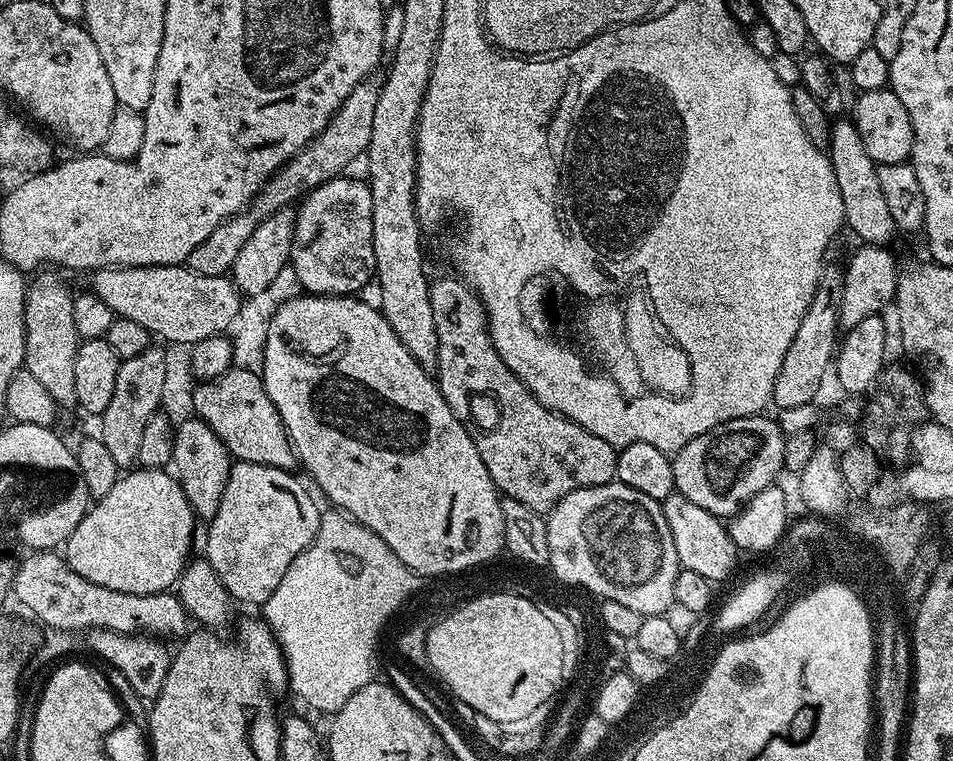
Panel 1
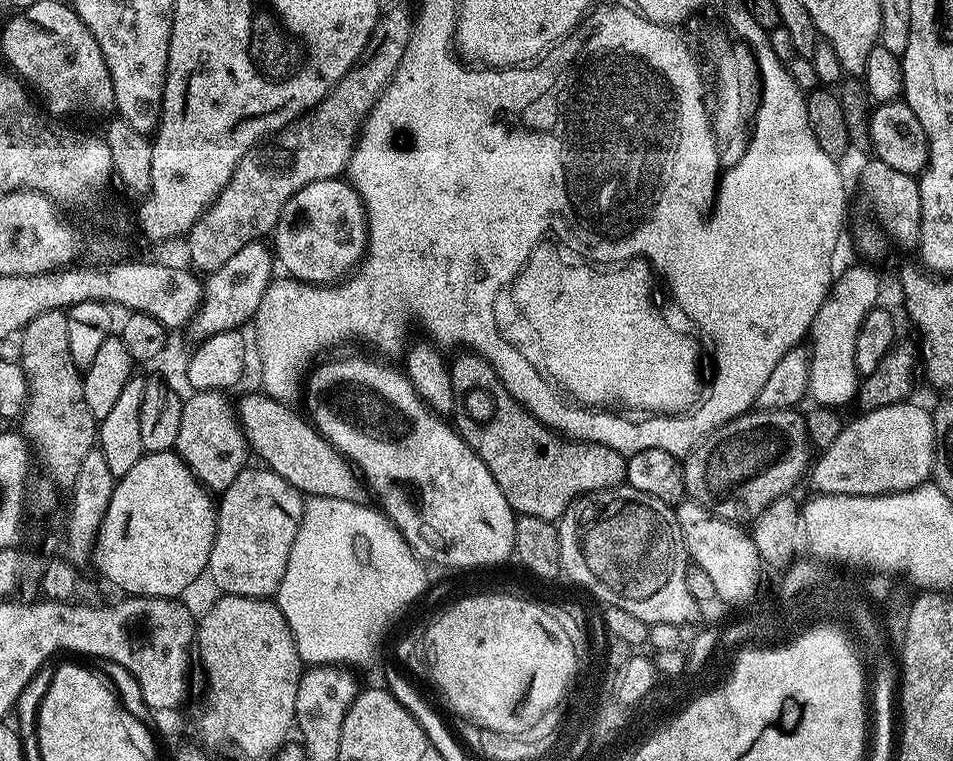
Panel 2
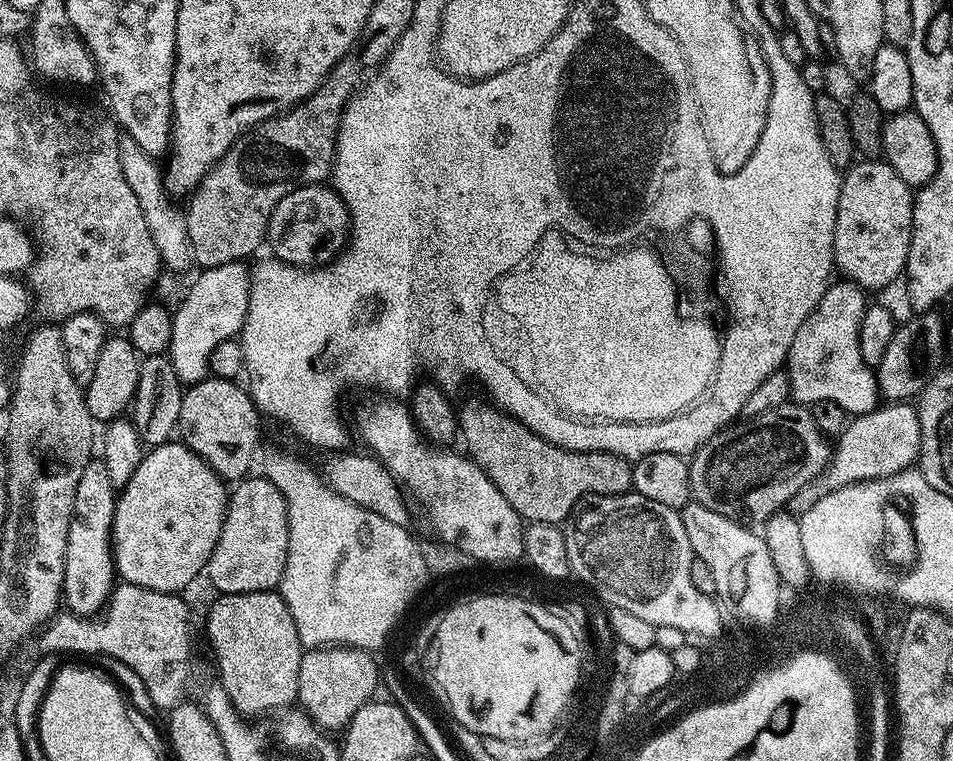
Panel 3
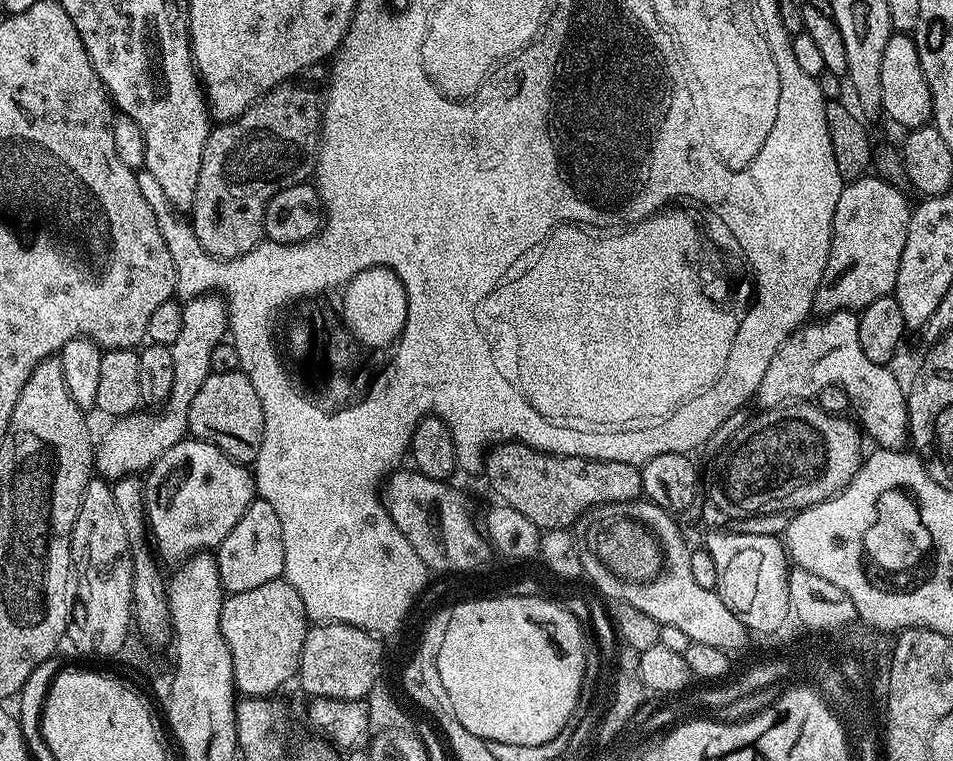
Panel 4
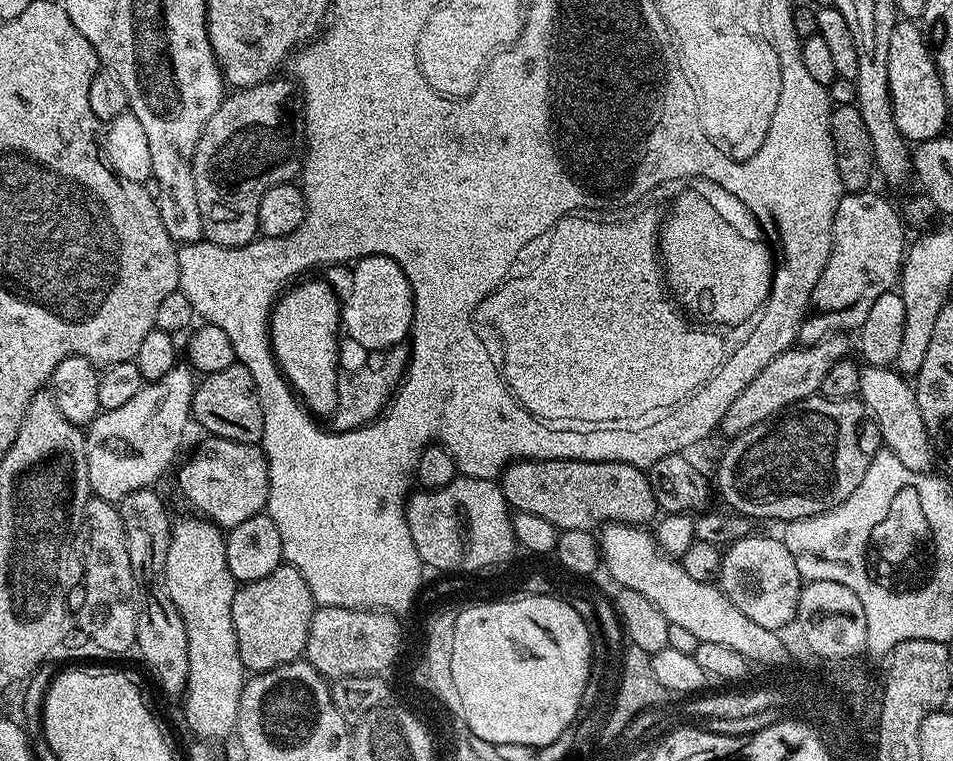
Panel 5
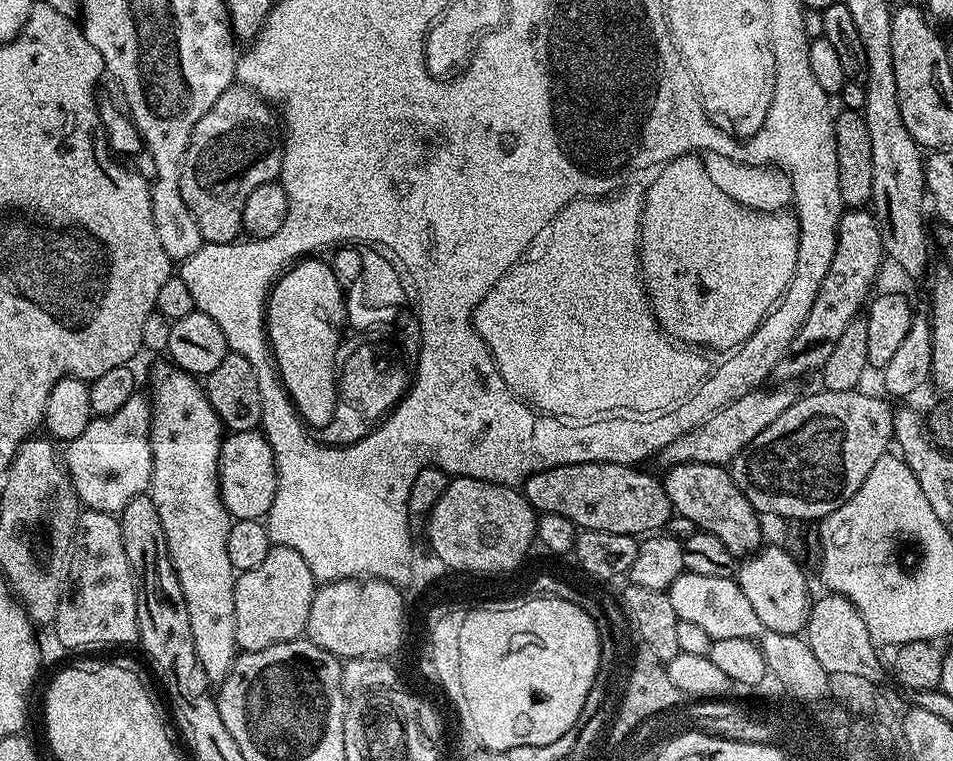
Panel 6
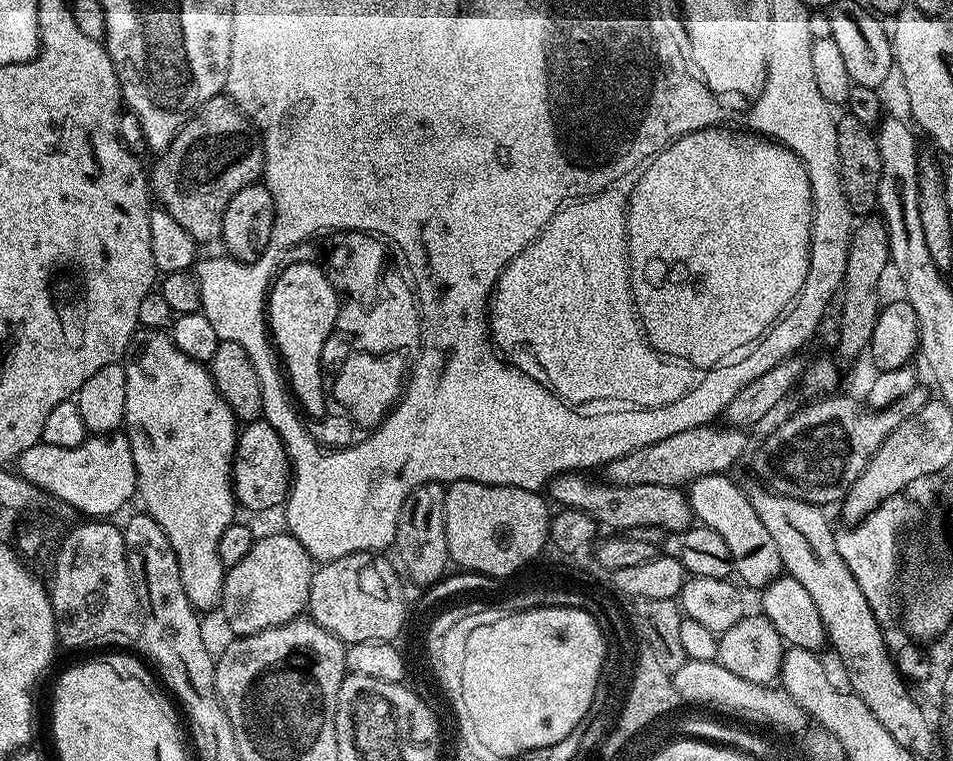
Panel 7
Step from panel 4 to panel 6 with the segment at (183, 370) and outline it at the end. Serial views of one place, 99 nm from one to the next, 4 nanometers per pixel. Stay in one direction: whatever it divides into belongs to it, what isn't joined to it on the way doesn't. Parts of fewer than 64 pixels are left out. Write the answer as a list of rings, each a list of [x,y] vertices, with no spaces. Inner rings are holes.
[[[137,394],[112,416],[96,416],[78,438],[67,441],[62,459],[81,505],[93,512],[119,514],[135,496],[143,496],[152,483],[152,417],[154,404]]]

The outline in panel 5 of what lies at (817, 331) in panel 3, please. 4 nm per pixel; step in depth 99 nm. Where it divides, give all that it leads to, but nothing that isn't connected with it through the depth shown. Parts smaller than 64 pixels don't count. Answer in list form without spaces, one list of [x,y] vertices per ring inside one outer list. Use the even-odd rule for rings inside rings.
[[[837,334],[828,336],[817,344],[787,348],[782,354],[775,356],[770,366],[766,366],[766,370],[762,370],[762,374],[758,374],[758,378],[754,378],[754,382],[750,382],[750,386],[746,386],[746,390],[742,390],[738,398],[734,398],[730,410],[726,410],[722,418],[719,431],[725,432],[725,437],[728,438],[741,436],[746,430],[766,422],[771,416],[780,415],[790,405],[817,395],[822,378],[826,378],[830,366],[849,355],[848,340],[847,335]],[[868,366],[861,371],[858,396],[876,420],[883,447],[893,452],[898,462],[902,462],[902,466],[910,466],[910,470],[928,472],[932,460],[934,464],[934,449],[922,422],[922,410],[918,410],[915,387],[891,367]]]

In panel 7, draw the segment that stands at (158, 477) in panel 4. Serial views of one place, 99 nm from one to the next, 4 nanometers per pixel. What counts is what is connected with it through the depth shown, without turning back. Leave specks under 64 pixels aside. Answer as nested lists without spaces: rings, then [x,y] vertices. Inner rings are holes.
[[[267,418],[247,421],[239,429],[236,438],[236,456],[232,459],[232,491],[236,494],[236,503],[241,509],[249,508],[252,512],[268,512],[271,508],[279,509],[287,501],[288,490],[292,487],[292,463],[288,461],[286,446],[278,438],[278,430],[270,426]]]

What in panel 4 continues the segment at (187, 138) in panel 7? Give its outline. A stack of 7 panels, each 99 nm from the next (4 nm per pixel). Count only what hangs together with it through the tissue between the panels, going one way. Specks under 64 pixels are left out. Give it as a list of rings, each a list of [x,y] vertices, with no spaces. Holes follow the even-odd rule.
[[[289,82],[280,84],[277,88],[272,88],[261,100],[257,100],[255,104],[250,105],[242,115],[236,116],[233,120],[227,122],[217,123],[208,133],[208,141],[202,150],[202,170],[198,170],[198,190],[194,194],[190,223],[194,234],[198,238],[198,242],[211,256],[217,256],[220,260],[233,260],[250,250],[254,250],[254,246],[265,239],[264,215],[266,214],[266,206],[270,202],[270,198],[274,198],[274,194],[278,194],[290,186],[302,184],[313,179],[316,171],[316,153],[320,150],[322,100],[321,97],[316,97],[314,89],[307,88],[304,84],[296,83],[300,82]]]

